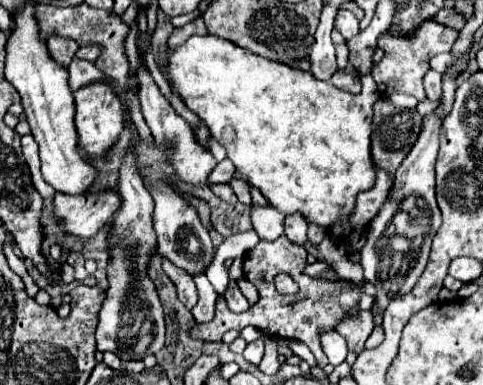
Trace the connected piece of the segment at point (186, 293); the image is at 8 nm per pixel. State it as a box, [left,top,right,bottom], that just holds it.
[162,258,198,310]

